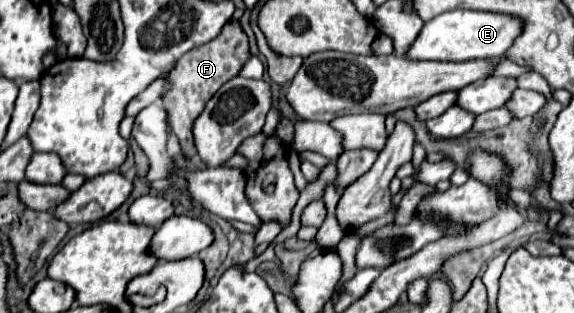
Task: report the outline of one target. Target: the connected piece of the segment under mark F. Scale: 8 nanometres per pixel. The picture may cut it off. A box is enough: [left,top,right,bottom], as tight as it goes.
[162,19,250,157]

